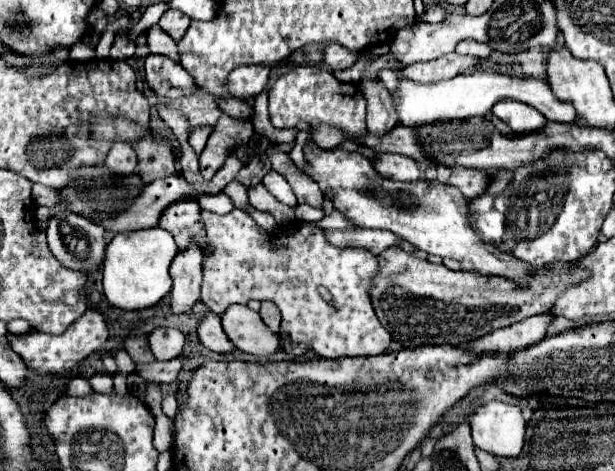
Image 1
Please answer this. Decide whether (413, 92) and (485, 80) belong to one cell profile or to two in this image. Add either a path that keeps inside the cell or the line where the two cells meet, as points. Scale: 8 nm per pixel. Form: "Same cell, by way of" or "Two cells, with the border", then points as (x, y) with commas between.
Same cell, by way of (449, 99)

